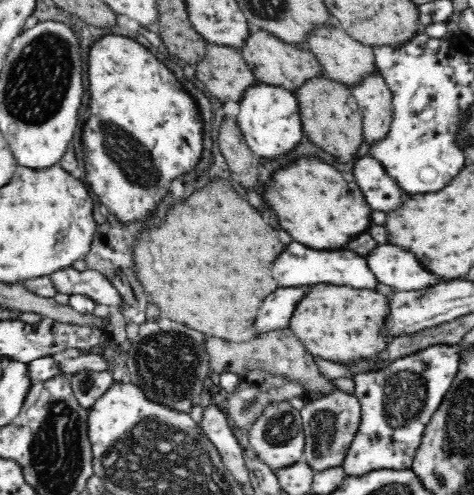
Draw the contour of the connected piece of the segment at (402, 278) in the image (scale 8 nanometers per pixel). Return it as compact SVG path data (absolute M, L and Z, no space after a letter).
M387 243L376 245L364 259L376 281L390 285L395 291L420 289L440 280L420 268L412 253Z

